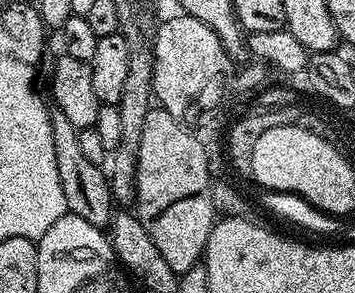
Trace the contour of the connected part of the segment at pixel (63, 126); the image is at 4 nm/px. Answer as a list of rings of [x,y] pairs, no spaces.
[[[57,110],[52,111],[51,125],[53,126],[53,155],[57,157],[57,178],[61,178],[61,190],[65,193],[68,213],[77,218],[85,218],[85,222],[89,222],[93,226],[106,229],[110,225],[113,215],[111,181],[108,173],[100,165],[89,162],[89,158],[85,158],[84,152],[81,151],[79,129],[73,126],[73,122],[69,122],[69,118],[65,118],[65,114],[61,114]]]

